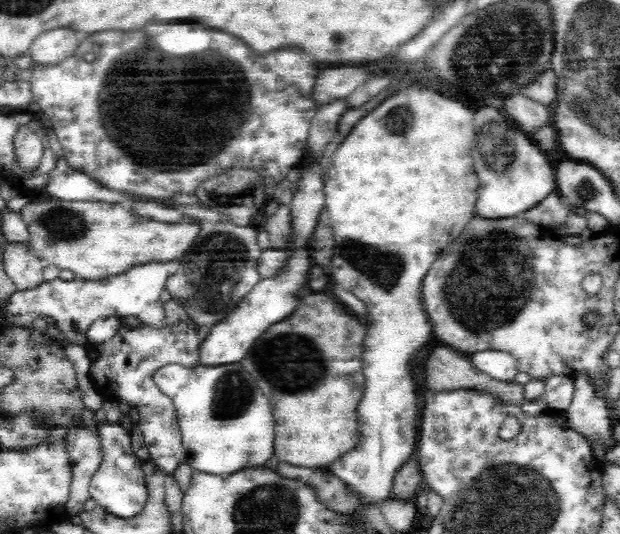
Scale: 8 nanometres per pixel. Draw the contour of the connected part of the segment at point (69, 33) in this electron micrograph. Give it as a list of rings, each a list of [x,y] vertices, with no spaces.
[[[62,26],[42,32],[28,49],[33,67],[56,65],[68,59],[76,53],[76,47],[83,37],[74,28],[62,28]]]

